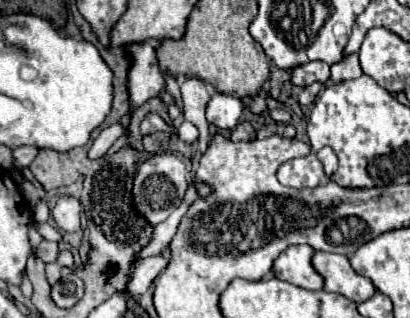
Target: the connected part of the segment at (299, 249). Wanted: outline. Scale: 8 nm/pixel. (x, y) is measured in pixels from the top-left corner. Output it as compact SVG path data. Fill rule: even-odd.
M296 244L286 248L274 260L274 276L306 290L322 290L324 280L312 268L312 254L314 248L310 248L308 244Z

